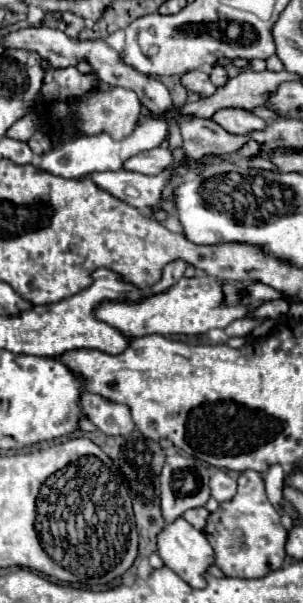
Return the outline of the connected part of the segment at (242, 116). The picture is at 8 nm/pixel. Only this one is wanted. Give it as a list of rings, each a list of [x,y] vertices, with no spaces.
[[[220,109],[212,117],[212,121],[216,121],[228,133],[234,133],[234,135],[262,131],[268,127],[268,121],[260,119],[258,115],[254,115],[252,111],[246,111],[246,109]]]

